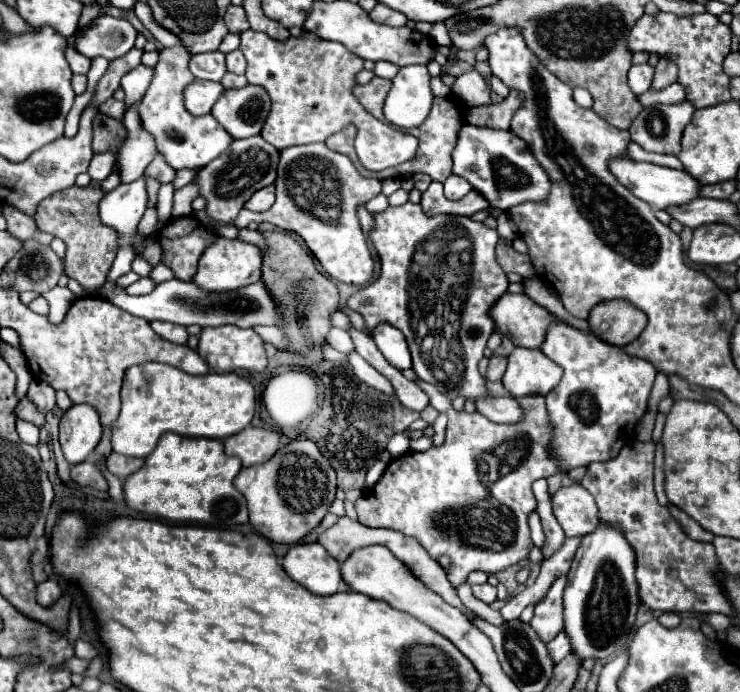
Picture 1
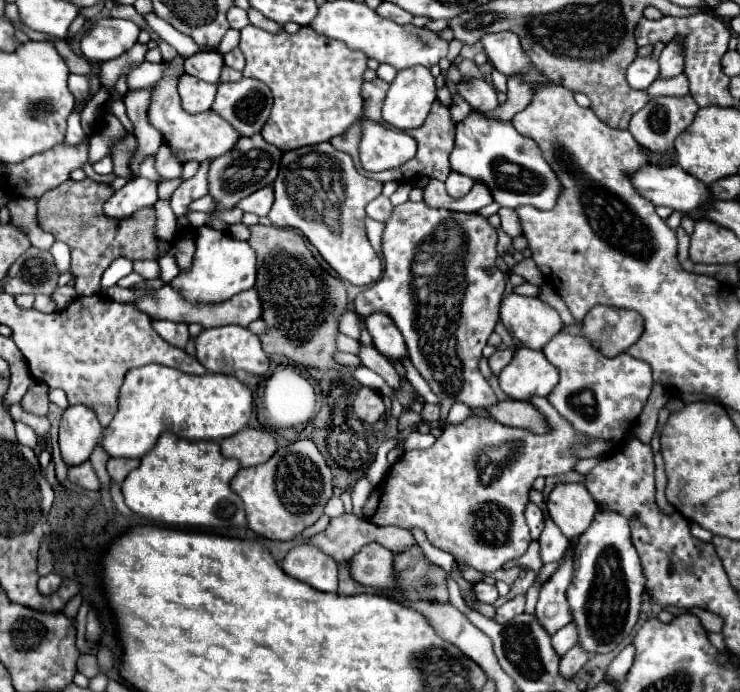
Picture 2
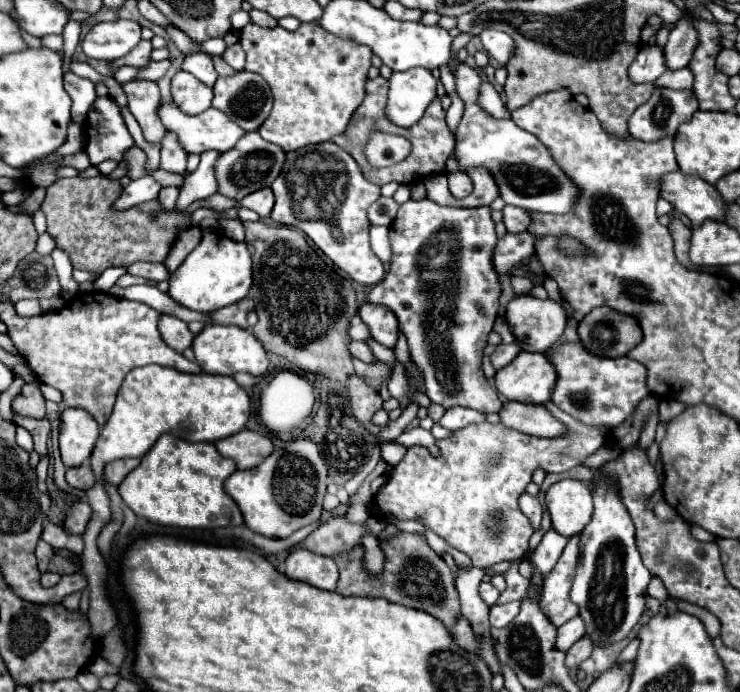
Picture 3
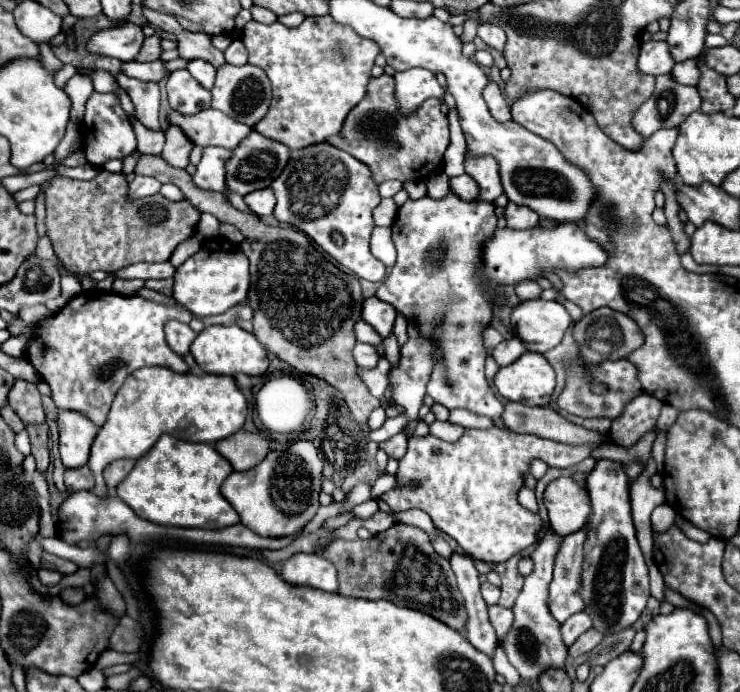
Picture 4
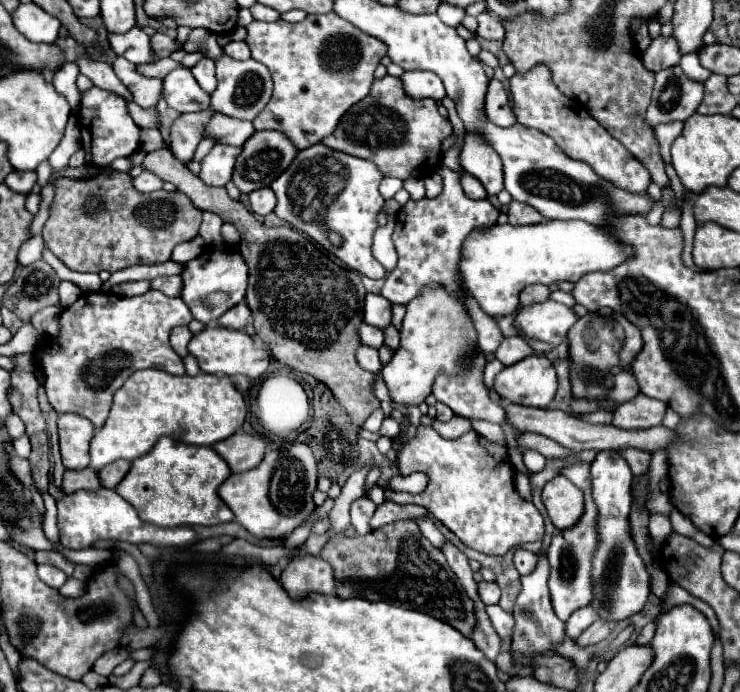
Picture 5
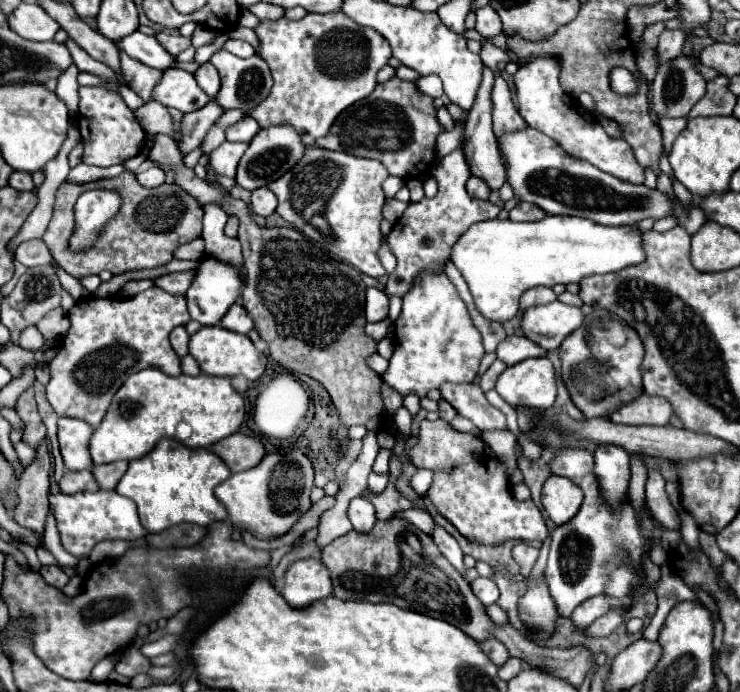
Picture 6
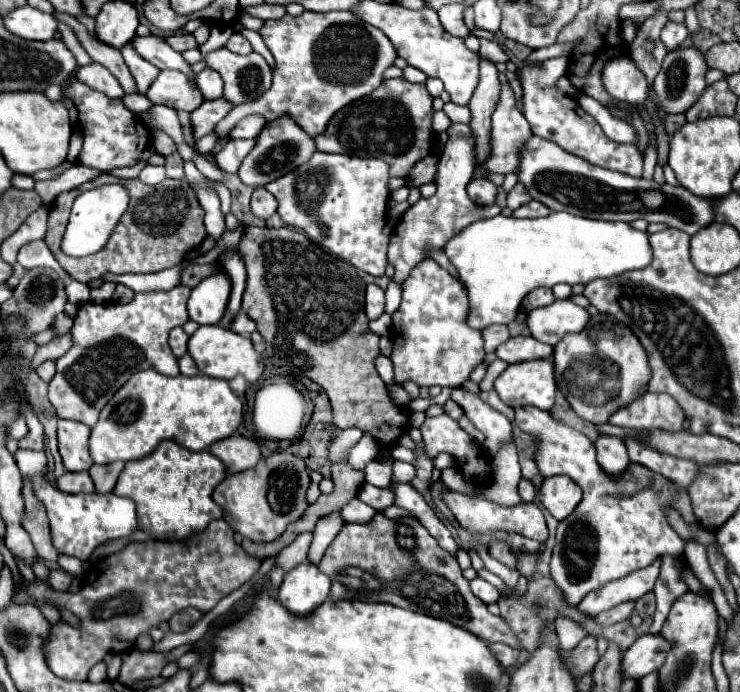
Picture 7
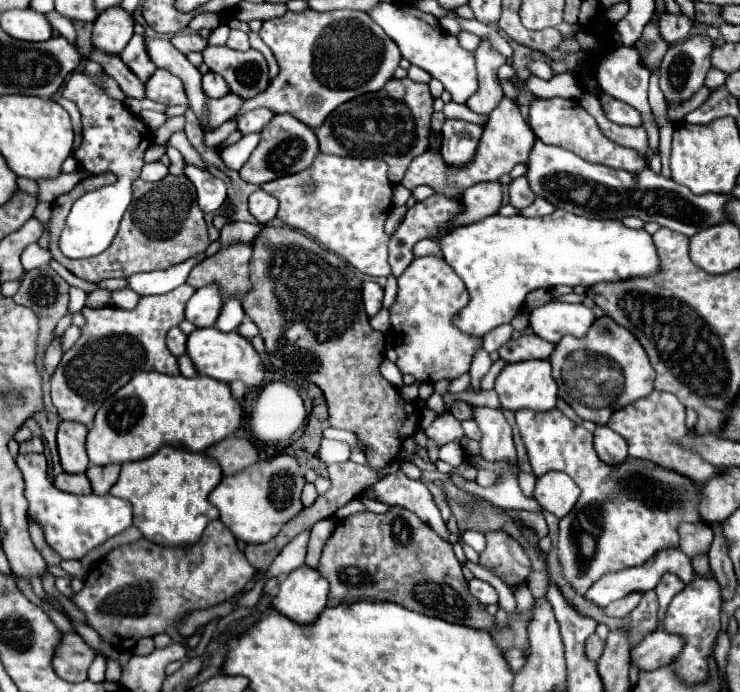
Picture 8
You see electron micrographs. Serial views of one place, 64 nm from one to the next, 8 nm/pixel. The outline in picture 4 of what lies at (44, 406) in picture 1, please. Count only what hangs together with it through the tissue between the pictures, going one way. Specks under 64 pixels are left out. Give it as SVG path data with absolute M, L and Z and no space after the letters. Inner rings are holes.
M16 380L8 392L8 402L24 424L44 422L44 410L36 384L30 384L26 380Z

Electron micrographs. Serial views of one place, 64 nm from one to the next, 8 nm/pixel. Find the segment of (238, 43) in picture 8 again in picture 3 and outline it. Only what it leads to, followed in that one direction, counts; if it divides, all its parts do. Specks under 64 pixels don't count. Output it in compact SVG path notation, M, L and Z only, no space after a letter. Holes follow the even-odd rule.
M232 44L230 48L226 48L226 52L222 54L224 60L234 68L234 70L242 70L244 68L244 62L246 62L246 56L244 56L244 50L240 48L240 44Z

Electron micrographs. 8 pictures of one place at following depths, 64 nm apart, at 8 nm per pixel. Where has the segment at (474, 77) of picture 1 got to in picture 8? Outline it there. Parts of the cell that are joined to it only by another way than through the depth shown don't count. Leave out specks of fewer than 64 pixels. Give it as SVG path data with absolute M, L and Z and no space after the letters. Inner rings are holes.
M504 96L502 102L492 110L490 120L484 126L480 144L476 148L476 156L468 164L464 164L462 168L450 166L440 156L440 150L430 148L428 152L424 152L424 156L416 156L416 160L412 160L412 164L408 166L408 172L402 178L402 184L408 190L414 190L416 186L424 184L424 186L434 188L436 194L442 194L442 196L454 200L454 198L462 196L462 192L476 182L498 182L500 176L508 174L514 168L514 164L524 162L528 158L528 152L532 152L534 140L536 140L536 136L530 130L530 126L524 122L524 118L520 116L518 106L510 98Z

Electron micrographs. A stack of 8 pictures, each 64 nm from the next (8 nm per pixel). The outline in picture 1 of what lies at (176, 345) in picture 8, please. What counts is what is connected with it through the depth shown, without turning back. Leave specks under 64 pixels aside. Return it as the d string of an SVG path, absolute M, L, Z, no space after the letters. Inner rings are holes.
M153 321L150 326L152 326L152 330L156 330L168 342L176 342L176 344L186 344L188 342L188 332L186 332L184 326L162 321Z

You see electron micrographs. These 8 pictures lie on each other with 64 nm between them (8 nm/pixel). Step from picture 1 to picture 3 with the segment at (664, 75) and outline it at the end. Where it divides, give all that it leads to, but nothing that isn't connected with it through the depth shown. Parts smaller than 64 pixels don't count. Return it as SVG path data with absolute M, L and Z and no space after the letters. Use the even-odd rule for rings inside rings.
M684 12L684 16L670 30L668 42L664 46L666 66L670 70L684 68L688 64L688 60L692 60L692 52L696 50L696 44L700 42L696 36L696 26L692 24L692 20L694 20L694 14Z

